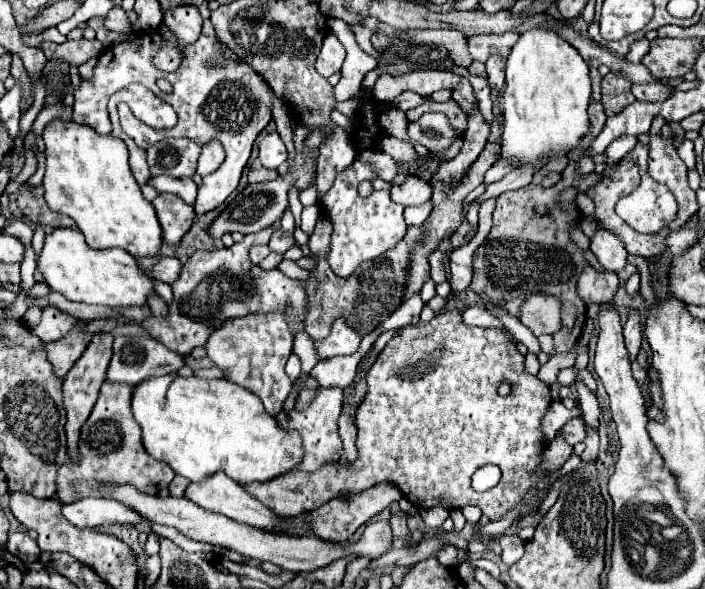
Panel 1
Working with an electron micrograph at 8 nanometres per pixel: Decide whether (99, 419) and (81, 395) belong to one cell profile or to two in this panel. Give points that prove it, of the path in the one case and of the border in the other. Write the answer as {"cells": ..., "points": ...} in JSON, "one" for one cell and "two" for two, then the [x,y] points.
{"cells":"two","points":[[69,457],[76,458],[76,448],[78,447],[81,427],[89,418],[92,408],[97,402],[101,385],[106,380]]}

